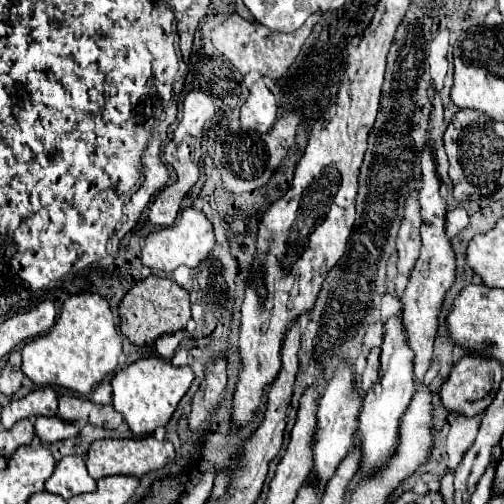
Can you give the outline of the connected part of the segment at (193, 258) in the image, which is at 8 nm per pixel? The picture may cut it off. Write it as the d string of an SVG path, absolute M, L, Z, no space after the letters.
M189 207L183 211L181 219L177 219L175 225L147 235L141 251L141 263L145 267L151 267L155 271L165 271L165 273L171 273L179 265L197 267L209 255L213 245L215 245L215 237L213 237L211 221L205 217L205 213Z

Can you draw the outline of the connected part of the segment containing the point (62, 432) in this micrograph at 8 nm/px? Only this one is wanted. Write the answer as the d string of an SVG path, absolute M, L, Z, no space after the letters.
M57 415L55 417L37 417L35 433L45 445L49 445L49 443L57 443L57 441L63 441L69 437L77 437L79 435L79 423L63 421Z

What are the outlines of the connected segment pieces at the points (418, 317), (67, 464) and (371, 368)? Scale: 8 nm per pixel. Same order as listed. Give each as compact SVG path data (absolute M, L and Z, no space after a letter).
M425 149L423 157L421 157L421 171L423 171L423 185L419 191L419 203L421 203L421 255L417 259L417 265L409 277L407 289L401 297L401 321L405 325L405 337L407 343L411 347L411 351L415 353L413 359L413 379L415 383L423 381L423 375L429 369L431 363L431 355L433 355L433 339L437 333L437 313L441 309L445 291L453 285L455 281L455 255L453 249L445 237L445 211L447 205L439 195L439 177L435 173L433 161Z
M69 455L59 461L55 473L47 479L45 489L49 493L61 495L63 499L71 499L77 493L93 493L95 481L87 473L85 461L79 455Z
M373 347L371 353L369 353L369 357L367 357L367 367L365 367L363 385L361 385L363 391L369 391L369 387L373 387L373 383L377 381L377 375L379 375L379 371L377 371L377 367L379 367L379 363L377 363L379 353L381 353L381 349L379 347Z

